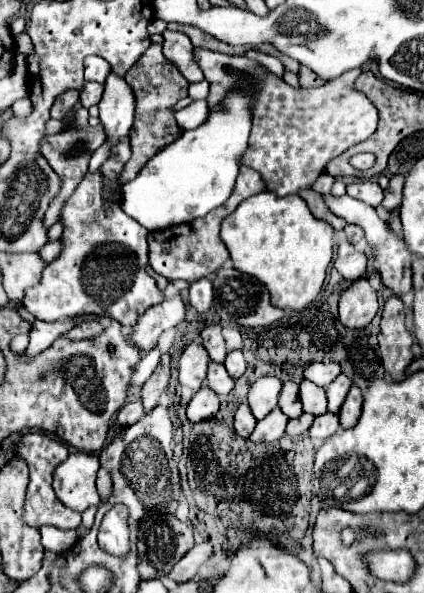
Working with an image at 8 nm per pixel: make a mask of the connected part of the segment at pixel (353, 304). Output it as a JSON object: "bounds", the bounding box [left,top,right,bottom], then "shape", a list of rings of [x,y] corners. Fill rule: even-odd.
{"bounds":[338,277,378,329],"shape":[[[364,277],[354,281],[340,295],[338,313],[342,325],[350,329],[362,329],[374,319],[374,315],[378,313],[378,299],[376,291],[370,287],[370,283]]]}

